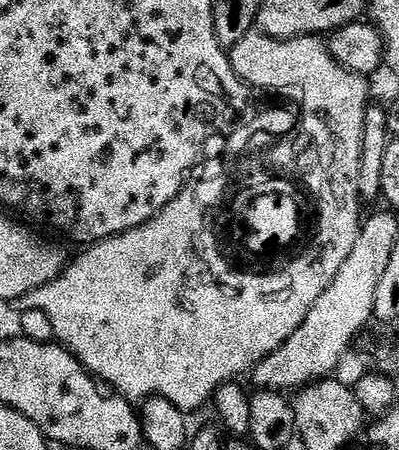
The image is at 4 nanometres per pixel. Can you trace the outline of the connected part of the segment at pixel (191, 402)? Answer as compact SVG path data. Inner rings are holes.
M252 30L245 38L241 38L241 42L237 42L237 46L229 49L229 55L233 70L244 84L255 80L255 84L264 84L264 86L271 84L271 88L293 88L294 95L298 98L306 98L309 102L329 102L329 143L333 146L324 166L319 166L311 174L313 180L309 180L309 184L313 186L313 196L315 196L313 202L309 206L283 208L281 214L289 212L291 220L271 222L271 220L265 220L265 216L263 218L261 216L237 216L237 202L239 200L231 198L231 206L223 208L219 204L217 192L207 182L203 184L199 180L197 188L188 183L182 192L179 192L177 198L167 204L149 222L128 232L123 232L119 236L110 236L107 240L100 240L90 245L84 251L87 253L76 264L68 263L64 267L62 275L44 285L43 288L33 289L27 296L22 296L17 301L20 309L36 308L46 314L49 322L53 322L55 340L62 344L67 351L73 353L83 363L84 368L92 376L102 381L108 389L118 392L129 402L136 402L135 400L144 402L151 397L168 399L173 406L179 407L186 414L197 411L202 404L210 405L215 392L222 384L238 381L246 372L248 375L255 365L260 364L265 357L277 351L291 337L293 330L297 330L301 326L301 322L305 322L305 314L309 314L309 310L313 310L313 302L317 302L317 298L321 298L321 294L325 294L329 282L333 282L333 278L337 278L337 270L341 270L345 258L349 258L349 253L353 251L361 227L359 159L363 149L363 123L369 105L369 99L367 99L368 77L359 76L357 73L349 71L348 68L342 68L333 58L326 43L315 34L298 36L292 40L278 40L272 36L266 36L264 32ZM317 174L319 174L319 178L324 178L324 180L315 182Z

